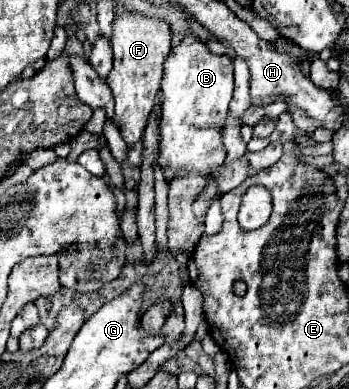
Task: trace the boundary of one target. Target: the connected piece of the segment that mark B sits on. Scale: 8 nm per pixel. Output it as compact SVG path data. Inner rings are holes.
M186 34L178 46L174 46L164 62L162 80L162 152L160 166L164 172L172 170L196 170L206 174L212 168L224 164L226 150L222 146L222 126L226 122L228 104L234 94L232 60L218 56L194 34Z

